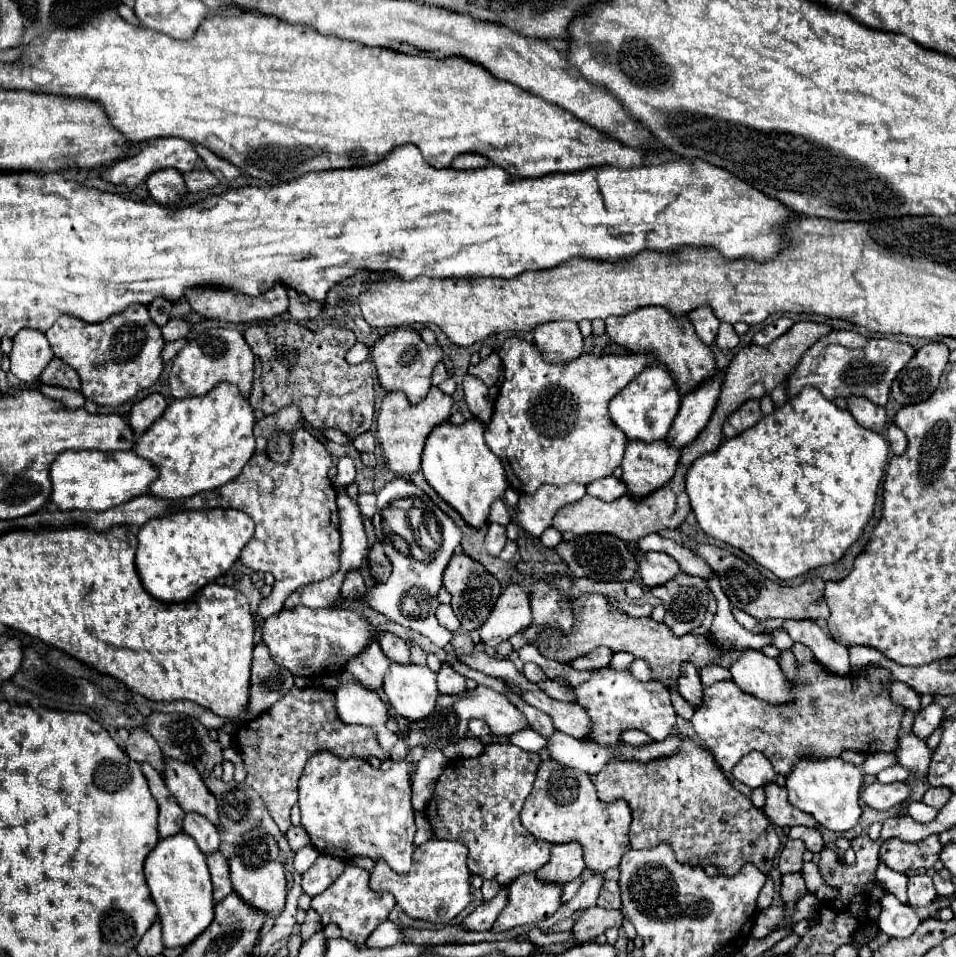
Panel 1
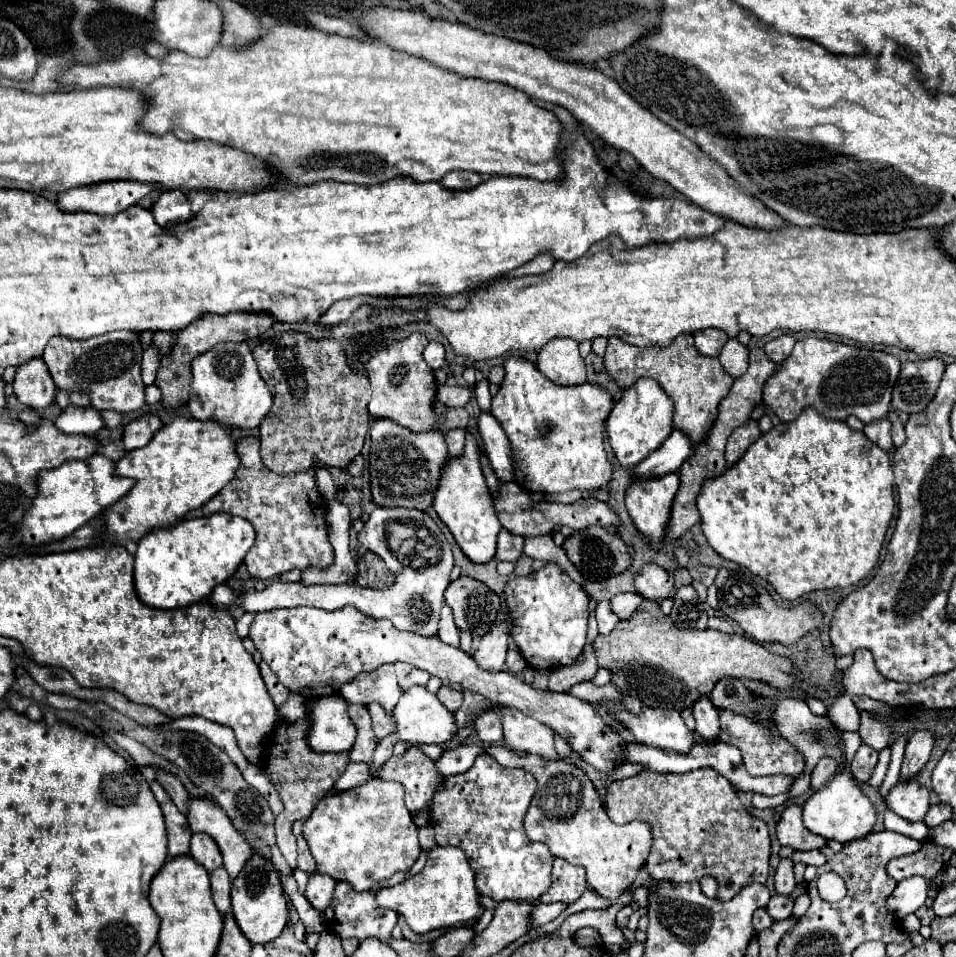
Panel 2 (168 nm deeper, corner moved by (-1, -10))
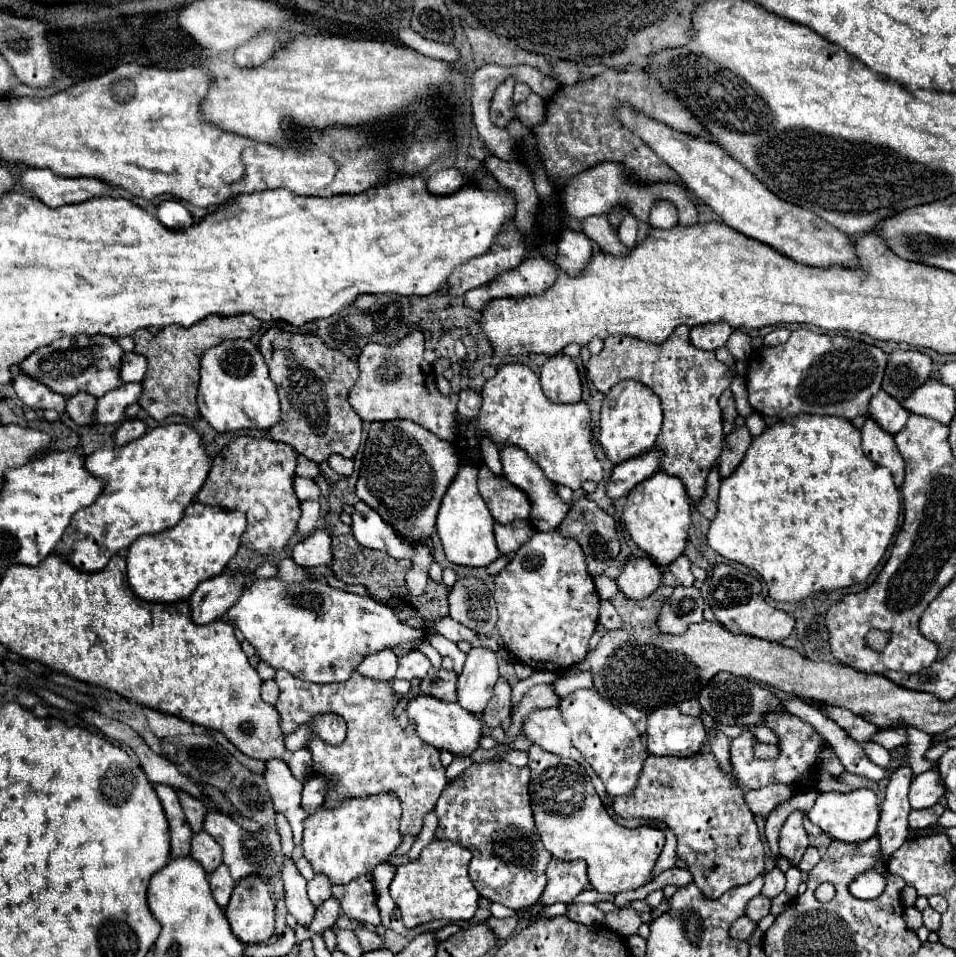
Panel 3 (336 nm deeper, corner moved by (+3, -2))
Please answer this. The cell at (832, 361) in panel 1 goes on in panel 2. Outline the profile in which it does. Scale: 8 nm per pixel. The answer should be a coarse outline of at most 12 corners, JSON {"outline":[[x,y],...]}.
{"outline":[[806,337],[764,383],[786,423],[888,415],[894,355]]}

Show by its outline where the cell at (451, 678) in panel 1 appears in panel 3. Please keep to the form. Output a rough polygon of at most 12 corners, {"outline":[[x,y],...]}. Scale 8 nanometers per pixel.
{"outline":[[430,669],[420,693],[456,701],[456,673]]}

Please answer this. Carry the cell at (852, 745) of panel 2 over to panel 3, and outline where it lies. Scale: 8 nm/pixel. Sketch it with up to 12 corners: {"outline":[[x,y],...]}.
{"outline":[[874,791],[820,793],[806,815],[832,839],[876,833]]}

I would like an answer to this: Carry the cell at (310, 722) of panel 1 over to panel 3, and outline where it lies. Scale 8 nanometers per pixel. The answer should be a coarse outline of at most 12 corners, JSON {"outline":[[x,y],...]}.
{"outline":[[290,857],[280,873],[288,913],[310,925],[316,907],[306,895],[306,879]]}

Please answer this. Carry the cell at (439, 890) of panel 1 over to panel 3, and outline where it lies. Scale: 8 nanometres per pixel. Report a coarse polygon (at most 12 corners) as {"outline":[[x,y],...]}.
{"outline":[[434,839],[398,867],[390,895],[408,929],[478,909],[472,853]]}

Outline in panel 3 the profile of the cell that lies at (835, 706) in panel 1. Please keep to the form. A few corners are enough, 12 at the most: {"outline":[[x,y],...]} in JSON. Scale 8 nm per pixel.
{"outline":[[756,743],[756,759],[776,759],[778,745]]}

